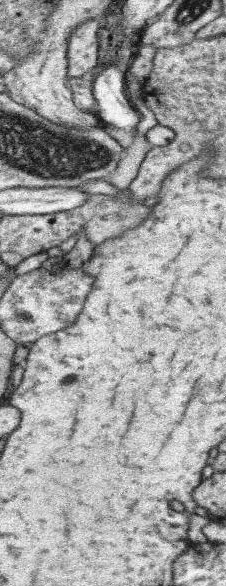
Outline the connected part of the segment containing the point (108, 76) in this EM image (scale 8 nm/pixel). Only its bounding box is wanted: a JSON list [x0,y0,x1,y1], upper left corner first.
[92,57,139,134]

